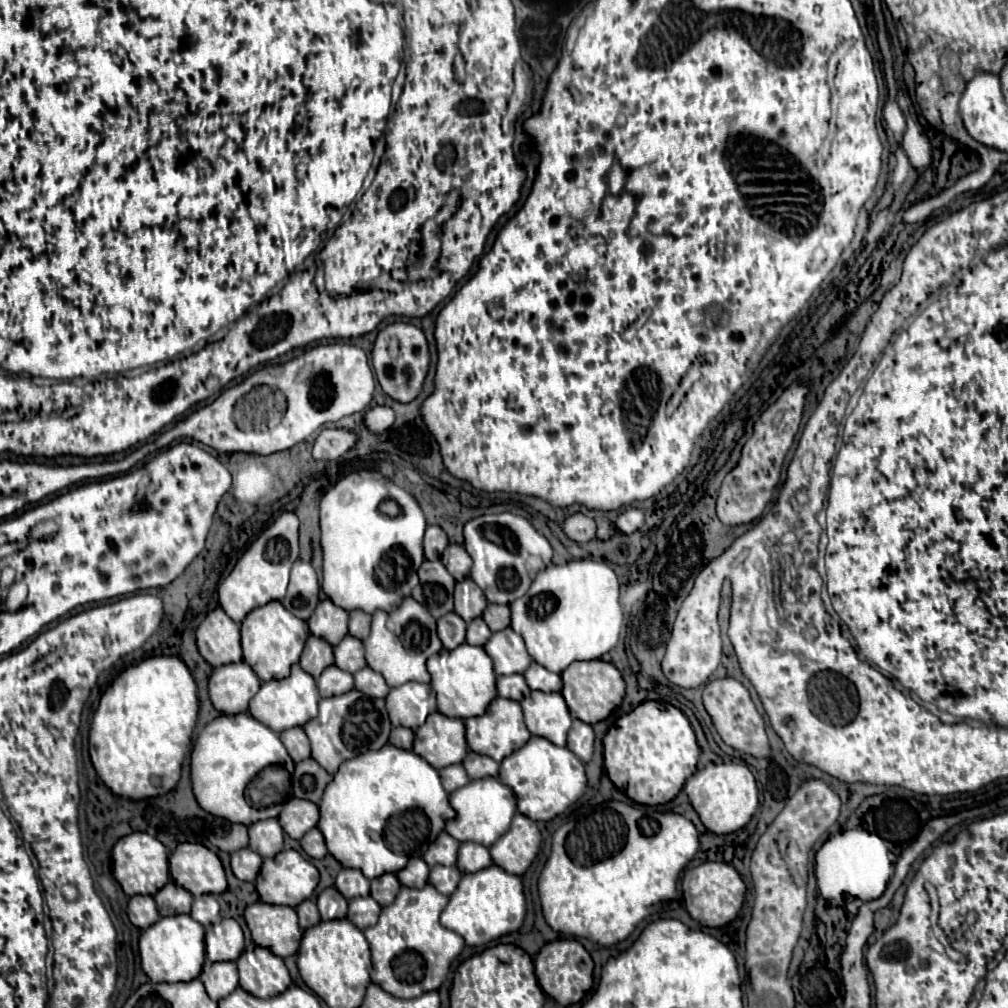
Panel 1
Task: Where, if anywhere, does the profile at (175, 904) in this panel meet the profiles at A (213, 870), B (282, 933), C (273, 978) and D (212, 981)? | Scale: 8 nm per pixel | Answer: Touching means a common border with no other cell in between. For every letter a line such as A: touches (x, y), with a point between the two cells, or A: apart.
A: touches (182, 887)
B: apart
C: apart
D: apart

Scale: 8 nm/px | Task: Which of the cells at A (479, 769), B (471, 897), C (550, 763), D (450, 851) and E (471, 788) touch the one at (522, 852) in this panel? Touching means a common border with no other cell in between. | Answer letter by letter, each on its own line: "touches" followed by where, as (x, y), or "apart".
A: apart
B: touches (506, 871)
C: touches (529, 817)
D: apart
E: touches (506, 831)

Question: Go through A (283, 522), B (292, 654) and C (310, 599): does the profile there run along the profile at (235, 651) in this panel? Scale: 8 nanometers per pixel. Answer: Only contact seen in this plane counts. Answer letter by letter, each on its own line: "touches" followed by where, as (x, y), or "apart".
A: touches (228, 615)
B: touches (240, 642)
C: apart

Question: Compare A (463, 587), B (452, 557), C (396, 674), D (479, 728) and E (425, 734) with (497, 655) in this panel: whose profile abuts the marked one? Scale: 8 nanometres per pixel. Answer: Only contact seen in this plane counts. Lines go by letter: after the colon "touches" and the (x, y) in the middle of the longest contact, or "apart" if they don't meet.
A: apart
B: apart
C: apart
D: apart
E: apart

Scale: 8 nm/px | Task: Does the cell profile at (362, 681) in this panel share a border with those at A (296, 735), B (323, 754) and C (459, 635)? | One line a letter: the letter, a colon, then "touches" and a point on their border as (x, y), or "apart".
A: apart
B: touches (368, 694)
C: apart

